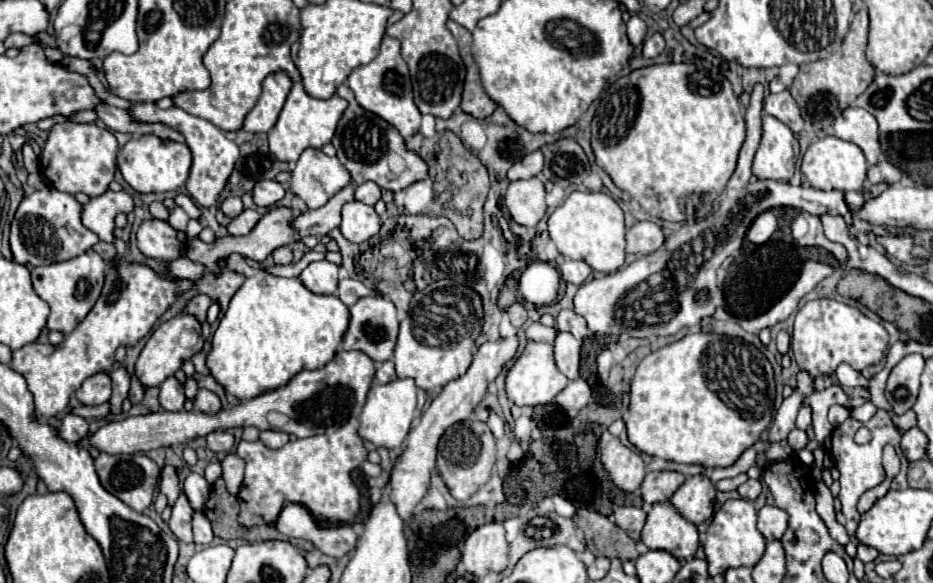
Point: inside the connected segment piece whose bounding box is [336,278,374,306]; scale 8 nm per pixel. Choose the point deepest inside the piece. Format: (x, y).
(349, 290)

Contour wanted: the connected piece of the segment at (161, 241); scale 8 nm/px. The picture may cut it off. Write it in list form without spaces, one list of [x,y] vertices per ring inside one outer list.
[[[146,220],[138,230],[138,248],[144,256],[174,260],[180,256],[180,242],[176,240],[176,230],[164,220]]]

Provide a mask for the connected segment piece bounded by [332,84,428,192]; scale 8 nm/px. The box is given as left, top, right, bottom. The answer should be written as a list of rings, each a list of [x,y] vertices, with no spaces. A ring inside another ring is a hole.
[[[342,84],[336,94],[340,98],[348,100],[348,108],[346,108],[346,112],[342,114],[342,118],[338,122],[338,128],[336,128],[332,144],[336,148],[336,158],[350,172],[354,184],[362,184],[362,182],[372,180],[380,188],[388,188],[392,192],[398,192],[398,190],[414,184],[416,180],[426,178],[428,166],[424,164],[424,160],[418,154],[408,152],[404,148],[404,140],[402,140],[400,132],[394,126],[390,126],[380,116],[364,110],[356,102],[354,92],[346,84]]]

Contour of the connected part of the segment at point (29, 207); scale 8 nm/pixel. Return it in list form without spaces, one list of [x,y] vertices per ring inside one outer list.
[[[50,186],[36,190],[20,202],[10,232],[10,248],[14,260],[24,266],[42,266],[76,258],[90,250],[98,240],[100,238],[82,224],[82,204],[72,194],[58,192]]]

